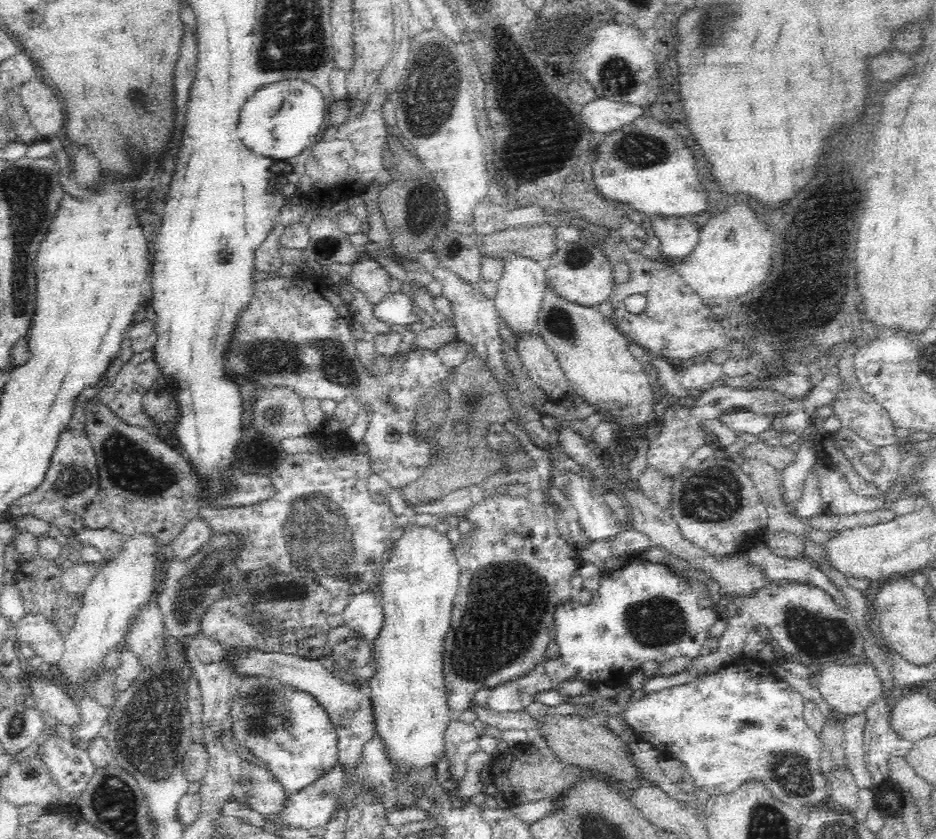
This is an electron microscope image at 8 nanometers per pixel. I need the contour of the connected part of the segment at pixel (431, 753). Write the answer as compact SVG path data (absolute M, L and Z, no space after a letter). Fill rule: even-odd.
M410 523L402 530L400 538L390 543L376 585L384 613L382 630L378 638L371 642L375 670L368 680L375 706L376 732L383 734L388 741L393 758L419 766L438 762L445 755L443 736L453 715L447 705L448 691L445 690L442 658L451 622L451 608L461 576L455 548L448 536L448 527Z

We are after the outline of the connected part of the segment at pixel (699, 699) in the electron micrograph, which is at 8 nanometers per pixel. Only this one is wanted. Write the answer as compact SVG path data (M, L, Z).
M746 662L746 664L736 664L736 666L728 666L722 668L716 674L705 674L693 678L691 682L681 683L678 686L672 686L653 694L641 694L626 704L626 717L628 723L634 730L635 734L644 741L650 742L652 746L660 751L668 751L670 757L676 758L682 764L687 766L688 771L695 777L695 785L703 788L708 793L717 793L720 791L729 791L738 786L740 782L750 777L762 777L767 782L768 787L772 789L774 797L780 801L792 805L796 809L807 809L812 805L824 803L830 790L829 776L823 770L821 761L823 760L823 744L820 740L819 733L814 730L803 717L803 698L800 692L786 686L780 681L780 678L774 672L774 668L770 665L760 666L754 662Z

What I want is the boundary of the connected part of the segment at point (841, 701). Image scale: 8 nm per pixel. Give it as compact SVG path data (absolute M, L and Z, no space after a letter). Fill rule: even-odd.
M865 658L864 662L858 664L844 664L830 662L822 665L820 675L817 677L818 689L822 696L831 704L831 708L845 718L848 715L862 713L868 703L874 702L883 692L884 682L878 674L876 664Z

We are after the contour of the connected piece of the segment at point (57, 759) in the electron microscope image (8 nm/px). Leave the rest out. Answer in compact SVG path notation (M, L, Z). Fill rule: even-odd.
M52 734L41 747L38 755L52 770L54 779L63 790L58 807L76 802L82 790L86 788L88 777L95 770L95 763L87 750L80 750L76 745L63 743L56 734Z

